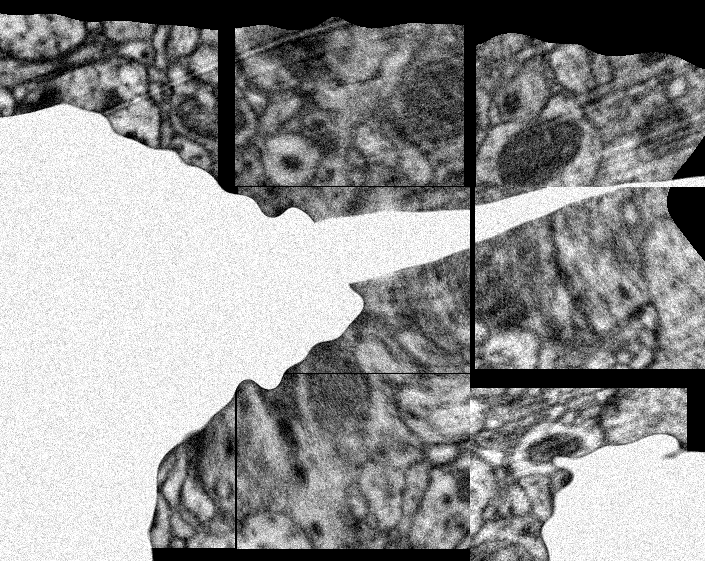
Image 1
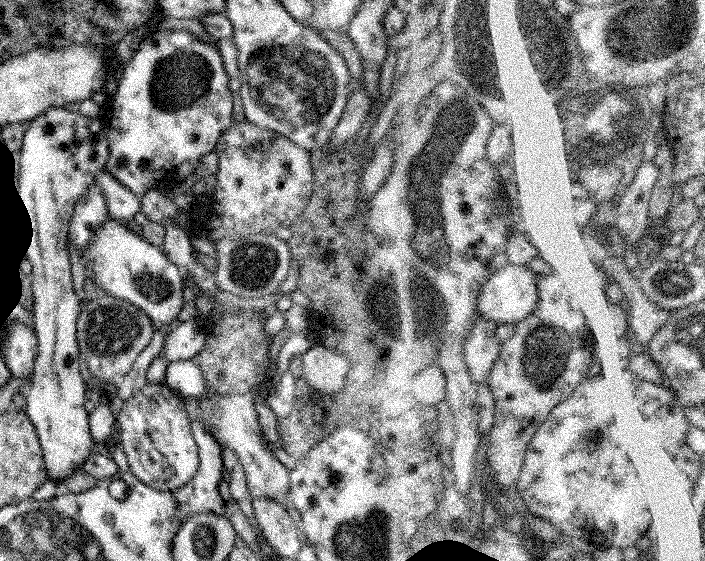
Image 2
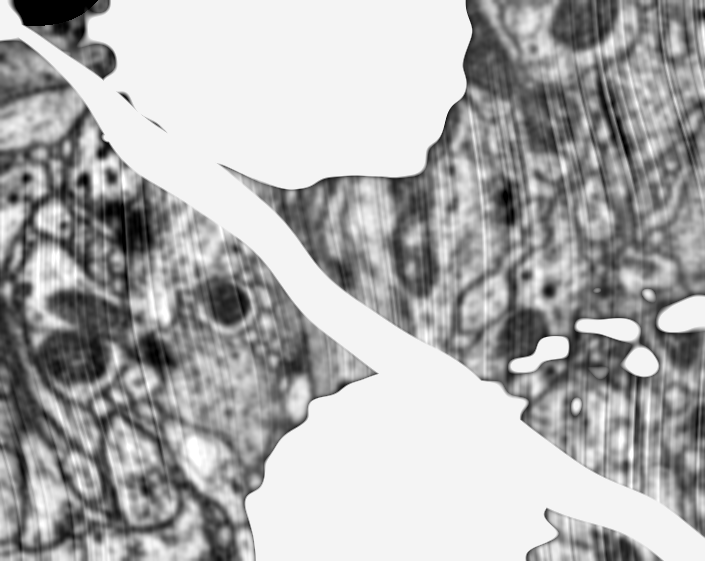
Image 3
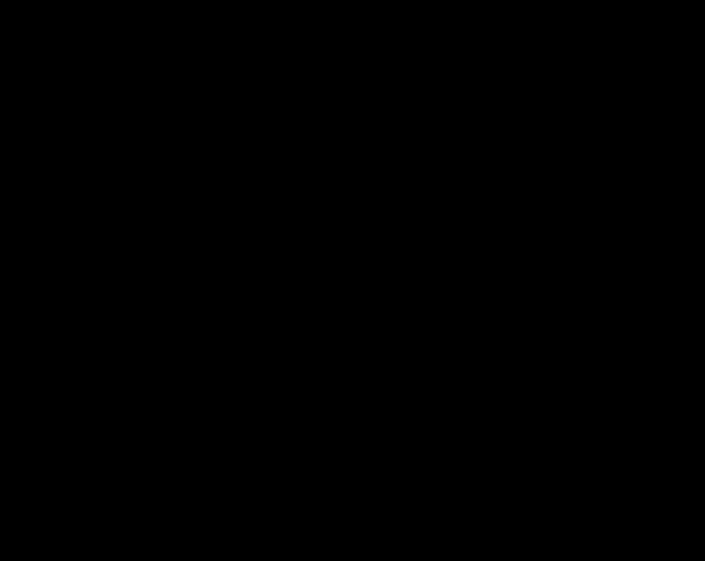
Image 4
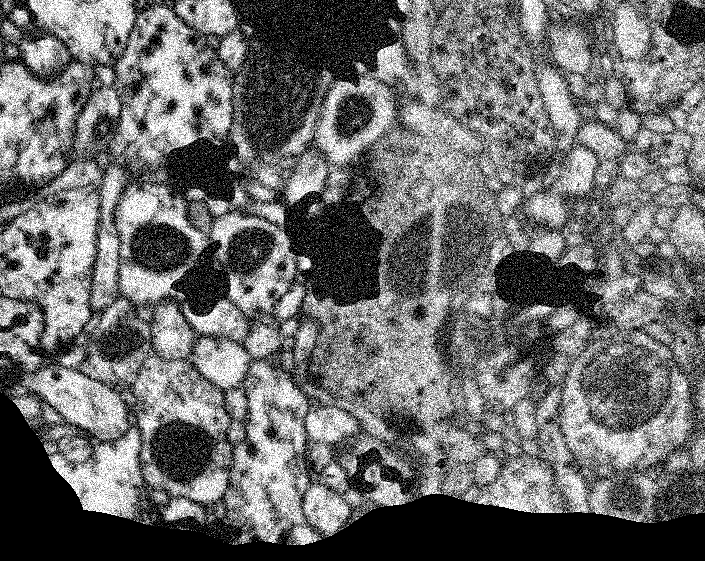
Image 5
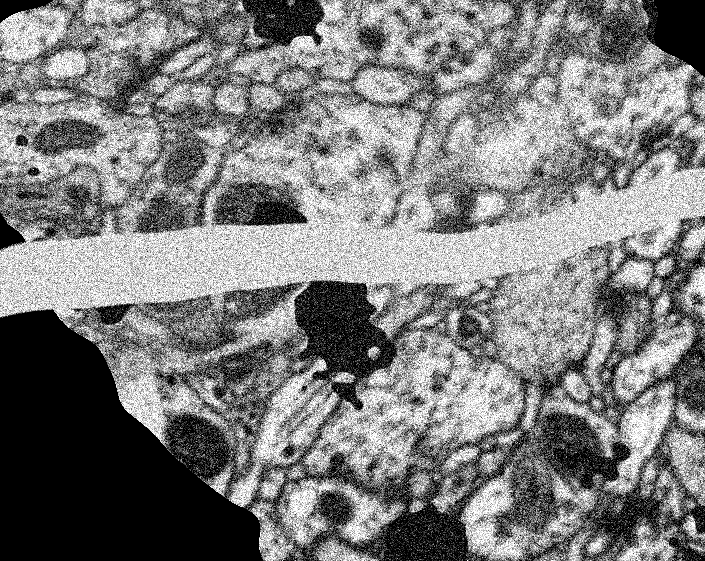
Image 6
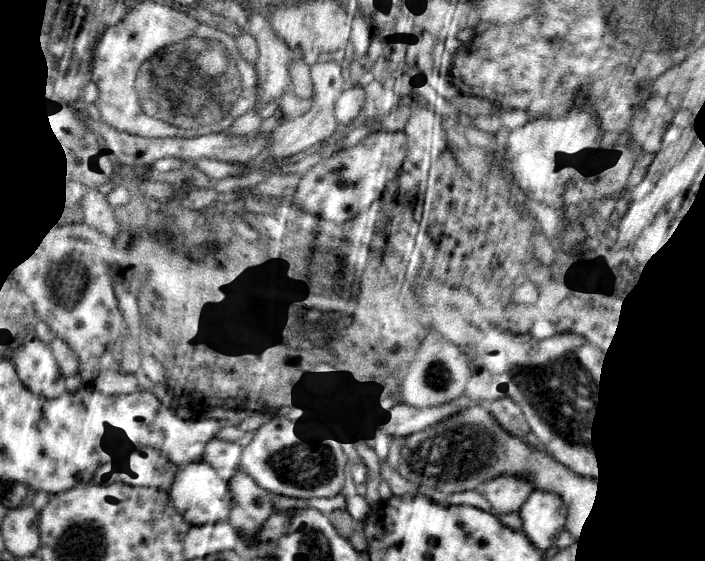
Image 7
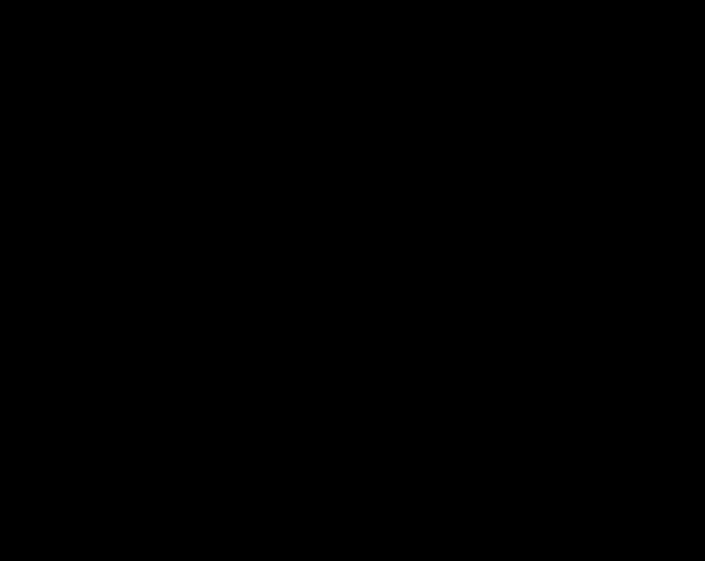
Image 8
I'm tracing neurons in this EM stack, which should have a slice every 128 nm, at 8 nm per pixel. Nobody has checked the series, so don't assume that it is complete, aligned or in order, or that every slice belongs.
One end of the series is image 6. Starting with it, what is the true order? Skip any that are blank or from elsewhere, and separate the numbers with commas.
6, 3, 2, 1, 7, 5

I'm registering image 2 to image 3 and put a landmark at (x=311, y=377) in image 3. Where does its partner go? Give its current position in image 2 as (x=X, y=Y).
(x=348, y=336)

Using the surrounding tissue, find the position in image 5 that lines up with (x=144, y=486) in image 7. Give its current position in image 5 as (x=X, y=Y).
(x=228, y=400)

